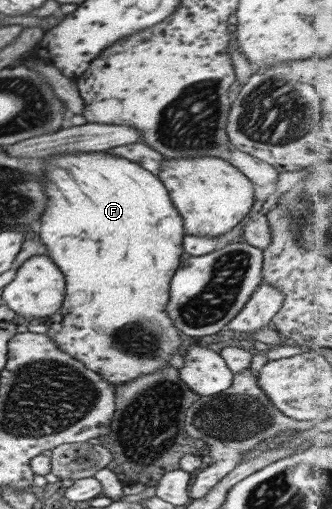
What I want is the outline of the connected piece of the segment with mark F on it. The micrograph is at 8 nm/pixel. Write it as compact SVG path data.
M103 151L94 152L94 154L62 154L62 156L52 156L48 160L50 160L50 170L46 174L46 180L48 180L46 196L50 200L48 200L48 206L46 206L46 212L44 212L46 216L42 218L42 230L48 230L48 232L40 232L39 240L45 246L46 256L52 259L52 262L63 274L65 297L61 302L61 307L47 318L45 325L48 329L45 336L52 339L51 342L56 344L60 350L66 352L68 356L82 362L88 370L100 374L112 387L116 384L120 386L120 384L130 382L138 376L144 376L144 374L150 374L154 370L160 370L164 366L168 366L168 360L170 360L172 354L178 352L178 348L182 344L182 338L180 338L178 329L172 325L172 321L166 315L164 308L166 308L166 302L170 298L170 293L168 293L170 278L172 278L174 270L180 266L180 260L185 256L182 251L182 236L184 234L182 219L174 205L172 205L168 191L158 180L158 177L150 174L148 170L144 170L144 168L130 162L130 160L126 160L126 158L108 156Z

